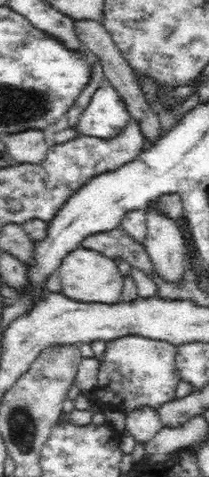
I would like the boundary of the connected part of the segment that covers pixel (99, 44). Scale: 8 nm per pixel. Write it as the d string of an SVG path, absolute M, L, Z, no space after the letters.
M73 20L73 28L78 39L82 42L82 45L84 45L86 52L100 60L104 75L124 100L131 119L137 121L139 130L146 139L146 146L152 145L155 141L158 141L158 139L166 135L169 130L160 126L158 113L146 101L140 84L137 82L138 77L135 76L134 71L130 65L127 64L126 59L122 56L118 47L115 46L114 40L111 35L107 33L102 23L94 20Z

